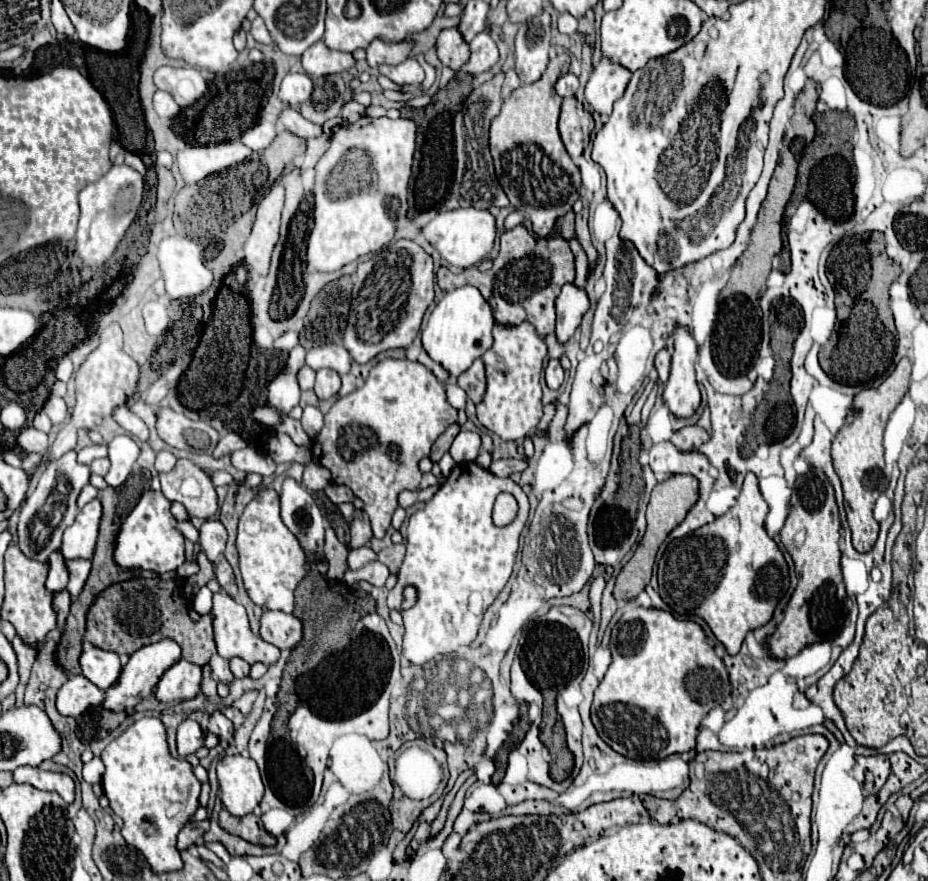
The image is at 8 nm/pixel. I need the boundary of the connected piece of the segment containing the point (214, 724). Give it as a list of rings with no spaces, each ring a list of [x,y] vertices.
[[[214,712],[208,718],[208,732],[220,736],[220,740],[226,744],[234,736],[234,726],[232,726],[232,722],[222,712]]]

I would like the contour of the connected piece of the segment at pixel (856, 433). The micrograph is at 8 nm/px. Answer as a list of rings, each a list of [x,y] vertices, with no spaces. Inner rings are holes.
[[[902,358],[896,370],[878,386],[878,388],[864,388],[854,396],[854,404],[848,410],[846,422],[836,434],[832,442],[832,464],[836,474],[842,482],[844,502],[846,502],[846,518],[852,530],[852,544],[858,552],[872,550],[878,538],[878,522],[872,516],[874,502],[884,492],[886,478],[884,478],[884,448],[882,448],[882,434],[888,422],[890,412],[900,404],[904,394],[908,392],[910,382],[910,360]]]

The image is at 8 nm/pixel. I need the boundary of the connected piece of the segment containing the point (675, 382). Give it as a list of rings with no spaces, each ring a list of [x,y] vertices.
[[[674,326],[674,354],[670,366],[670,378],[664,386],[664,402],[670,412],[688,418],[700,406],[700,390],[694,374],[698,360],[698,344],[688,326]]]

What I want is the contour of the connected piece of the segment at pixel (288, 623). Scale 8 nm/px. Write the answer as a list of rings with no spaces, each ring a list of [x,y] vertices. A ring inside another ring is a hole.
[[[264,610],[260,618],[260,638],[284,648],[294,648],[302,640],[302,622],[292,616],[278,610]]]

